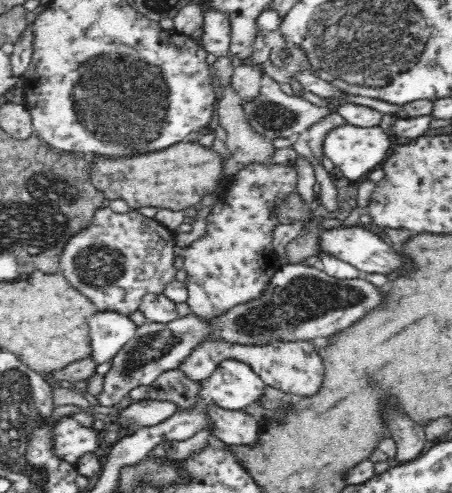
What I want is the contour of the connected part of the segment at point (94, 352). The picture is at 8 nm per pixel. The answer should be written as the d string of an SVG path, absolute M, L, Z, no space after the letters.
M98 311L89 318L91 359L96 364L111 361L136 334L137 325L128 315Z

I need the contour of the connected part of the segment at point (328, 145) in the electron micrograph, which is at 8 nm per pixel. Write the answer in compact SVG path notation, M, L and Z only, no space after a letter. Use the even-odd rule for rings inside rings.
M350 124L337 126L332 128L326 134L323 140L323 152L328 155L328 158L340 168L340 172L350 180L363 180L386 161L389 154L397 143L392 136L389 136L379 126L360 127Z

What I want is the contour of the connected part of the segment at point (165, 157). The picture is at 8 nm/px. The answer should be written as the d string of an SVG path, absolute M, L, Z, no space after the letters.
M194 141L178 142L164 150L132 157L90 156L90 182L104 193L107 202L122 198L130 209L152 206L184 211L190 206L199 207L206 194L220 189L224 158L212 147Z

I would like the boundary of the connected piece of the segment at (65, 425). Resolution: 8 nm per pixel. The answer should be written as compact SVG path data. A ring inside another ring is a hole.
M70 416L57 420L53 432L53 450L61 460L75 466L84 454L101 447L101 436L94 427L84 427Z

